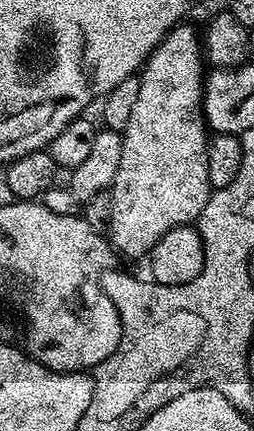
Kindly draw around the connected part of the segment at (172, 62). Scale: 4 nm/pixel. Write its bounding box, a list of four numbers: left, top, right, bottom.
[109,24,211,259]

